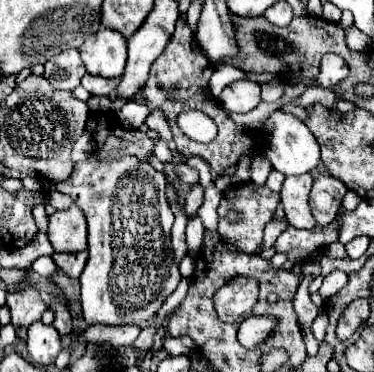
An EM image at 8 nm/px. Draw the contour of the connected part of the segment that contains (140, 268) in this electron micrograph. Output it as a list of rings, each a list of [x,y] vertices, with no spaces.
[[[88,157],[74,165],[70,179],[52,185],[70,195],[88,219],[90,257],[80,275],[84,321],[88,325],[146,327],[182,279],[170,243],[174,213],[164,195],[164,173],[136,157],[116,161]]]

